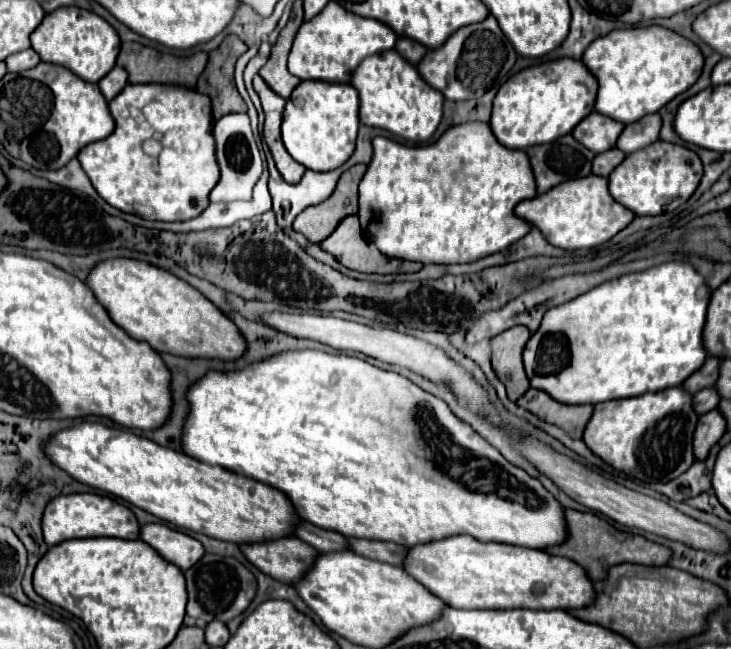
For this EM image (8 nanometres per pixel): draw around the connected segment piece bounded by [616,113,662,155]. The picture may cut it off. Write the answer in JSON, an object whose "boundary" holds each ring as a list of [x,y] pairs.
{"boundary":[[[658,113],[644,115],[640,121],[630,123],[630,125],[624,127],[622,135],[618,137],[616,147],[622,149],[626,155],[634,153],[634,151],[654,143],[658,139],[660,127],[662,127],[662,117]]]}

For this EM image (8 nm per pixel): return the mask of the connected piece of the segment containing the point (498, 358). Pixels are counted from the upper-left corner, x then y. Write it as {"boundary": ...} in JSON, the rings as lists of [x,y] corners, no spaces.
{"boundary":[[[512,327],[510,331],[504,331],[502,335],[490,339],[492,369],[504,383],[510,401],[522,397],[530,387],[522,365],[522,349],[528,343],[528,339],[530,331],[526,327]]]}

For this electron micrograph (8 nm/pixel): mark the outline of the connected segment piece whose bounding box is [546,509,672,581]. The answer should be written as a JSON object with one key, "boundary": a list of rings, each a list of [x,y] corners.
{"boundary":[[[566,509],[566,521],[568,521],[566,543],[550,547],[550,549],[546,549],[546,553],[568,557],[568,559],[576,561],[578,565],[582,565],[586,569],[586,573],[592,581],[606,579],[606,573],[610,571],[610,567],[614,567],[618,563],[662,567],[662,565],[668,565],[668,561],[672,557],[672,551],[668,547],[652,543],[652,541],[644,539],[642,535],[618,531],[610,523],[606,523],[604,519],[600,519],[592,513],[580,513],[580,511],[574,511],[574,509]]]}

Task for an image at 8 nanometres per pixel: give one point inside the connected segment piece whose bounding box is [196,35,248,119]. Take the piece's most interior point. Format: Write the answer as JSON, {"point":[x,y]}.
{"point":[217,80]}

